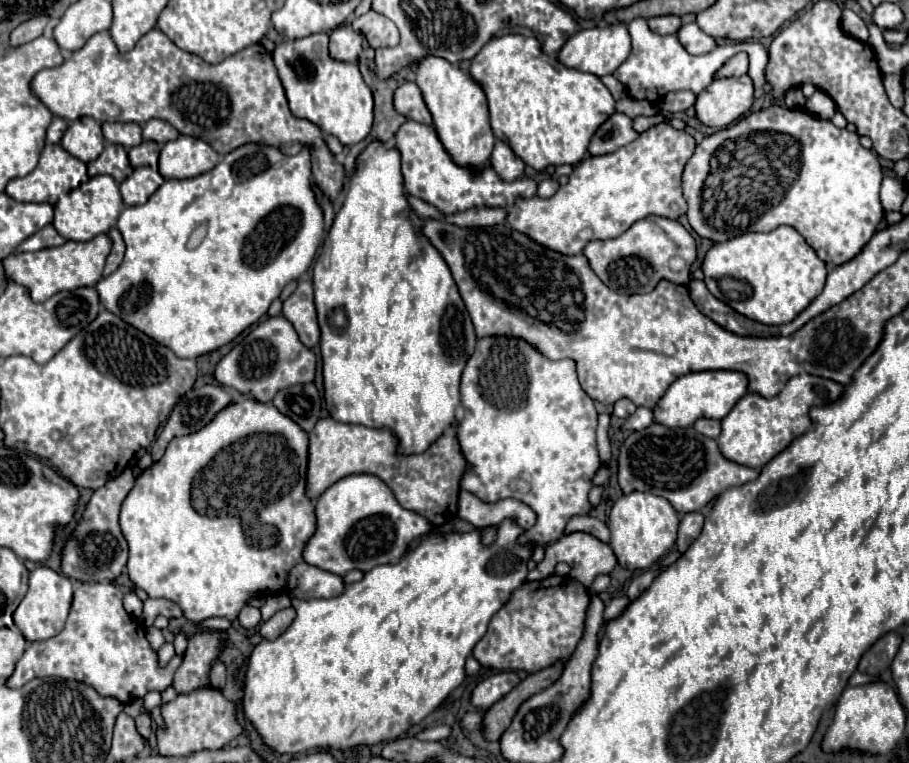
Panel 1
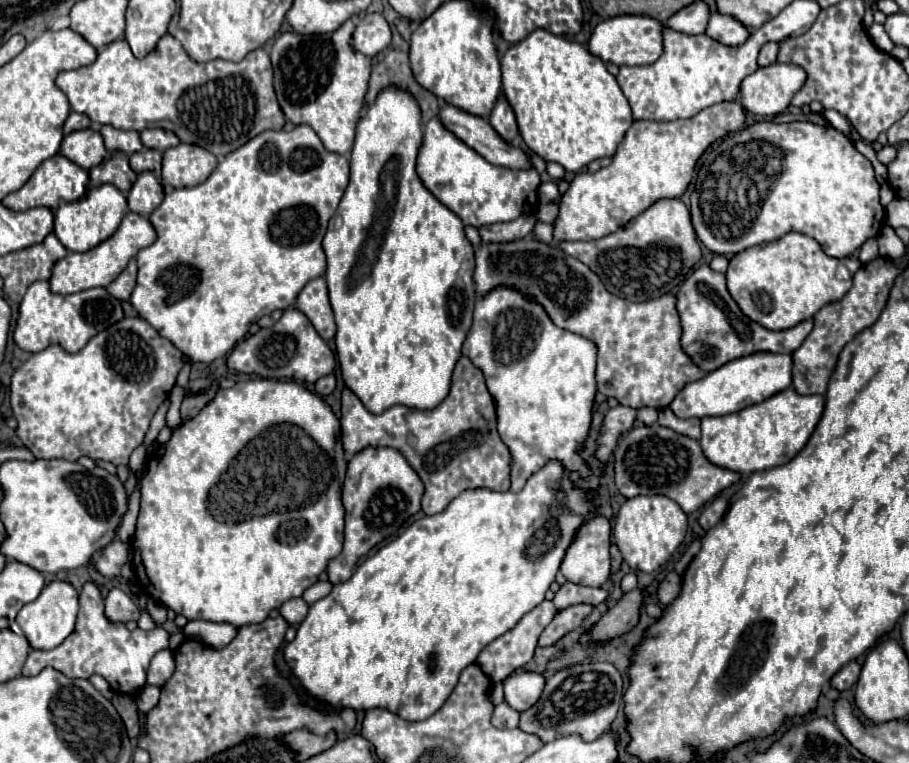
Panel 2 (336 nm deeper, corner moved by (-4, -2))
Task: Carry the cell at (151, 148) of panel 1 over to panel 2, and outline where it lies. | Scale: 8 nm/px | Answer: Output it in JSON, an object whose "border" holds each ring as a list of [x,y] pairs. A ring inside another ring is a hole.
{"border":[[[144,147],[142,151],[130,155],[130,167],[132,167],[136,173],[142,173],[142,171],[160,173],[160,165],[162,165],[162,153],[156,151],[156,149]]]}

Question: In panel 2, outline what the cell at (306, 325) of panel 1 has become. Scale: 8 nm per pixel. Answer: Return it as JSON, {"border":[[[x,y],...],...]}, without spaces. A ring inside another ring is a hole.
{"border":[[[322,277],[312,279],[298,295],[296,307],[308,317],[308,321],[314,325],[316,333],[324,339],[330,341],[336,333],[334,325],[334,315],[328,303],[328,291],[326,291],[326,281]]]}

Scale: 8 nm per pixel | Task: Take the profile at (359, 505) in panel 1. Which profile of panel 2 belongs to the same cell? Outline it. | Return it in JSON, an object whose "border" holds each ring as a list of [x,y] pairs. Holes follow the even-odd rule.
{"border":[[[366,447],[356,453],[346,471],[346,479],[342,485],[342,505],[344,505],[344,549],[338,557],[328,563],[328,579],[332,585],[348,581],[354,573],[354,567],[360,557],[364,557],[372,547],[382,543],[384,539],[398,533],[398,529],[420,511],[420,497],[424,493],[424,485],[414,469],[406,463],[398,449],[390,447]]]}

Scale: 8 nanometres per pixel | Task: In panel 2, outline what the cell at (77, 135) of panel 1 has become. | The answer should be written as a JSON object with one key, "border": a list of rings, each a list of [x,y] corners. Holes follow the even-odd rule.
{"border":[[[88,127],[88,129],[80,129],[66,135],[62,139],[60,153],[64,153],[64,157],[74,161],[82,169],[90,169],[94,165],[100,165],[108,151],[104,147],[102,135]]]}

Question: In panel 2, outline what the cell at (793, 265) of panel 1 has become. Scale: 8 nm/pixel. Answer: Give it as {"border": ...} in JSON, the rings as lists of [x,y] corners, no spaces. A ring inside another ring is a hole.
{"border":[[[786,233],[784,237],[750,247],[730,259],[726,271],[726,283],[732,299],[738,303],[744,315],[760,323],[766,329],[782,331],[812,319],[820,307],[830,301],[838,301],[852,285],[852,275],[860,269],[860,261],[846,257],[828,257],[822,247],[808,235]],[[844,267],[844,279],[840,269]]]}

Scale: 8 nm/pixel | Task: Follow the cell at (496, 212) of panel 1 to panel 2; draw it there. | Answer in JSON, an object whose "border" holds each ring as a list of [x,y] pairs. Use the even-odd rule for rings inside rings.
{"border":[[[522,215],[514,221],[508,223],[494,223],[494,225],[484,225],[480,227],[480,237],[482,241],[492,241],[492,243],[502,243],[502,241],[514,241],[514,239],[522,239],[526,235],[532,233],[536,223],[534,215]]]}

